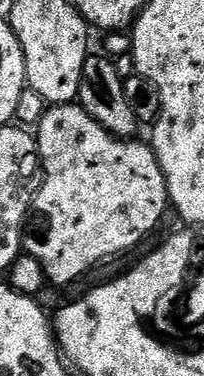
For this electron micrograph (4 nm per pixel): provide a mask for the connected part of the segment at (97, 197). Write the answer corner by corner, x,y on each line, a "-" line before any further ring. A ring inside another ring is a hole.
79,103
58,104
49,107
41,118
38,127
34,132
36,145
40,147
40,166
42,169
42,183
37,192
32,210
28,218
28,223
24,229
24,247
23,251
29,256
38,258
42,262
42,270
46,270
49,285
72,284
79,276
84,276
91,270
95,264
100,264
103,260
108,260
111,256
116,256
119,252
124,252
127,248
132,248
135,244
140,244
156,227
160,224
160,219
164,216
164,211
169,211
170,201
168,199
168,187
166,178
158,166
158,158
152,152
147,143
139,144
136,138
121,138
111,136
98,121
90,118
90,114
85,108
81,108

